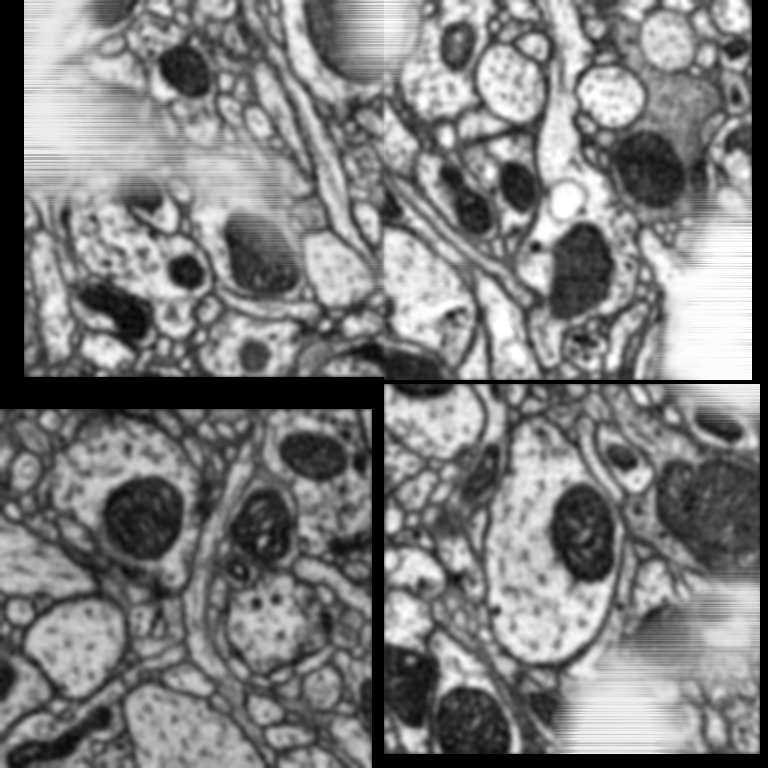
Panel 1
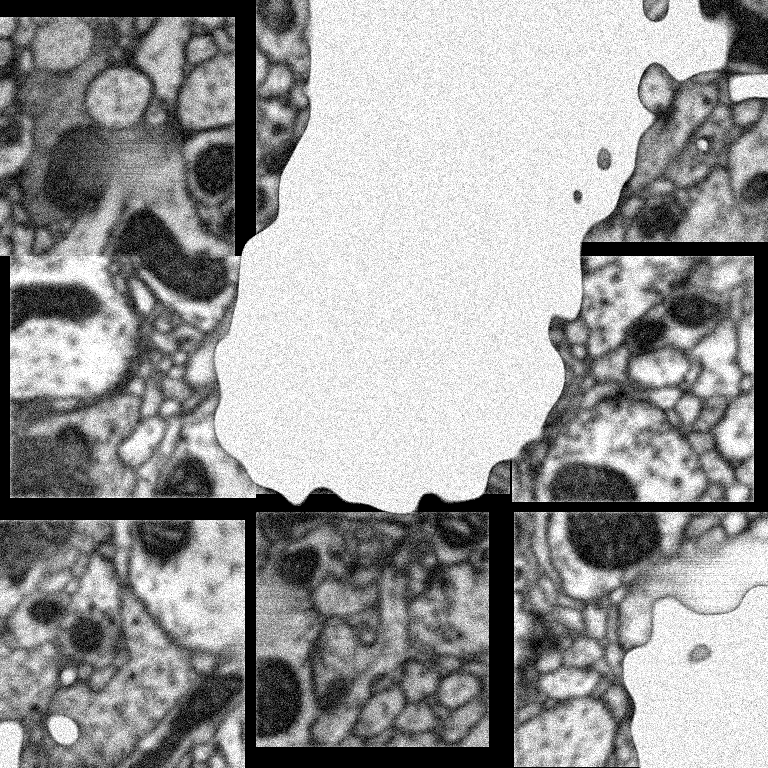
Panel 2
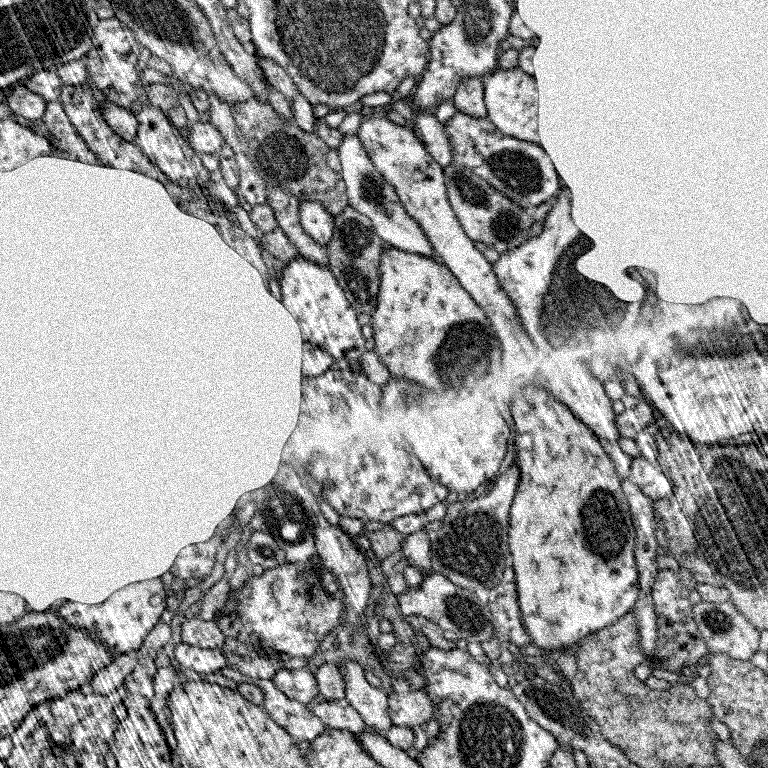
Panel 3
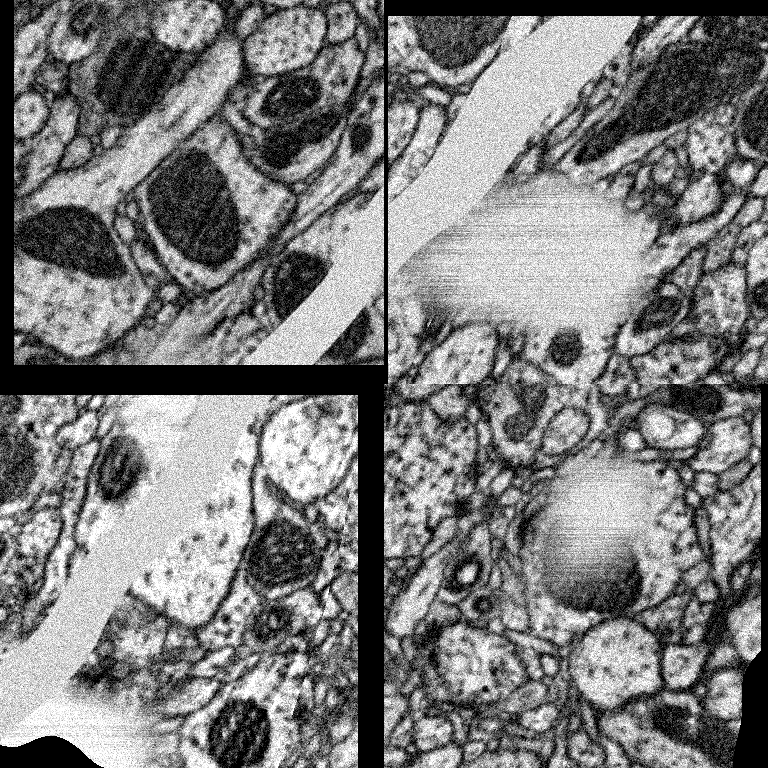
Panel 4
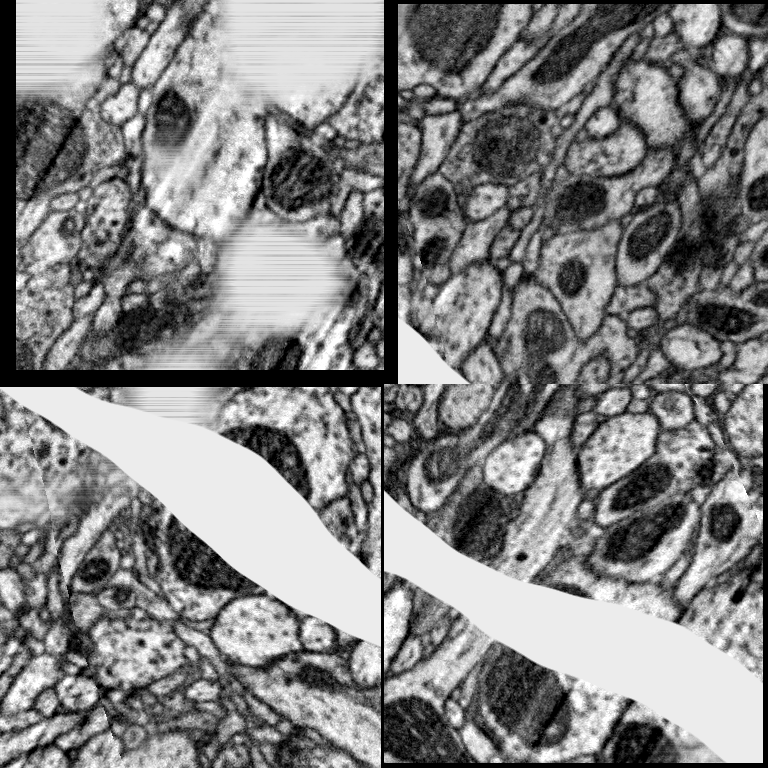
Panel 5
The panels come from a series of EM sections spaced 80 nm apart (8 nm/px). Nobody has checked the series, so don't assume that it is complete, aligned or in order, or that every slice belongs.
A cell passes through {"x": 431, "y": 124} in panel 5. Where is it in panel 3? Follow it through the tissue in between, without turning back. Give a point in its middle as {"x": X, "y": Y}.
{"x": 369, "y": 194}

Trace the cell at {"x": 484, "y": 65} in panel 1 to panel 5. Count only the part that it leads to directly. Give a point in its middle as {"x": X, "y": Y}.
{"x": 623, "y": 444}

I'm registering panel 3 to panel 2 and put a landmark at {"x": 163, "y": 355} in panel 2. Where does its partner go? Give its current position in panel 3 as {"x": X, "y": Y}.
{"x": 625, "y": 387}

